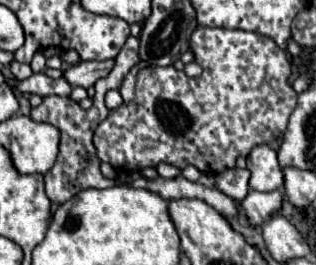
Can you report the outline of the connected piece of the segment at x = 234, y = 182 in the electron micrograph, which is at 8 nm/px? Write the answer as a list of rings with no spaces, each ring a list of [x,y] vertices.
[[[229,168],[227,172],[221,172],[221,174],[215,174],[215,186],[225,192],[227,196],[231,196],[233,200],[243,200],[249,192],[249,172],[247,170],[241,170],[241,168]]]

